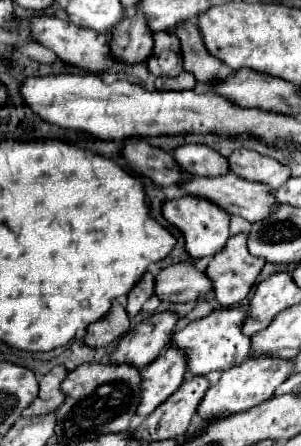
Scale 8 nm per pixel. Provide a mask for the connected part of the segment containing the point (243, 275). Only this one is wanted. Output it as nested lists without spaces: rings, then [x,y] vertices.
[[[239,232],[229,238],[223,252],[215,254],[207,266],[209,278],[213,278],[213,292],[221,306],[239,304],[255,284],[265,260],[255,258],[247,250],[247,232]]]

